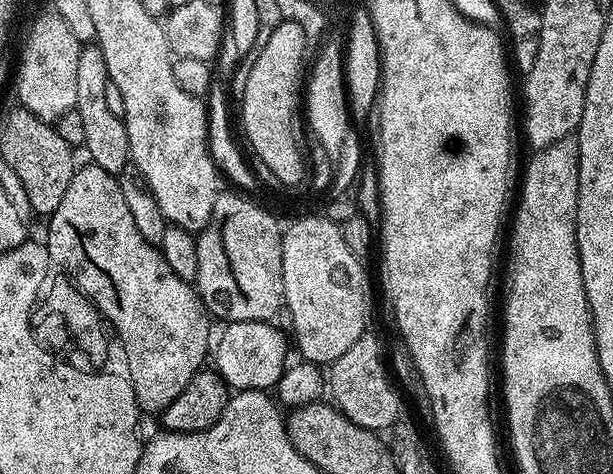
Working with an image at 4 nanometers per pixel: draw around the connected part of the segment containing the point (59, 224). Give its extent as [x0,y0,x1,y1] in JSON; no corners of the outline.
[46,164,210,415]

